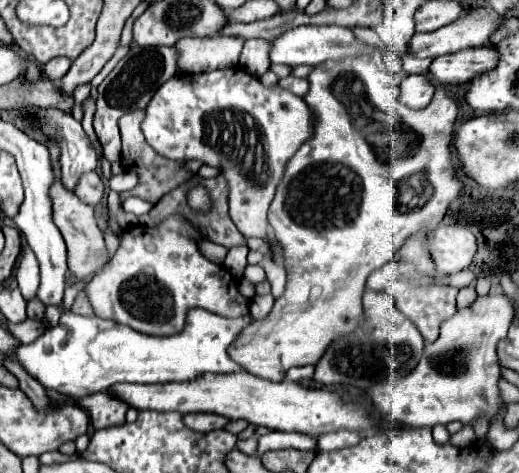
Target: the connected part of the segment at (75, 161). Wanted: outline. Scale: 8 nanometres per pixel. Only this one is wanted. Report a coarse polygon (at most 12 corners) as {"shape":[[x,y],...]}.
{"shape":[[38,108],[34,119],[62,149],[62,181],[74,191],[98,157],[80,121]]}

